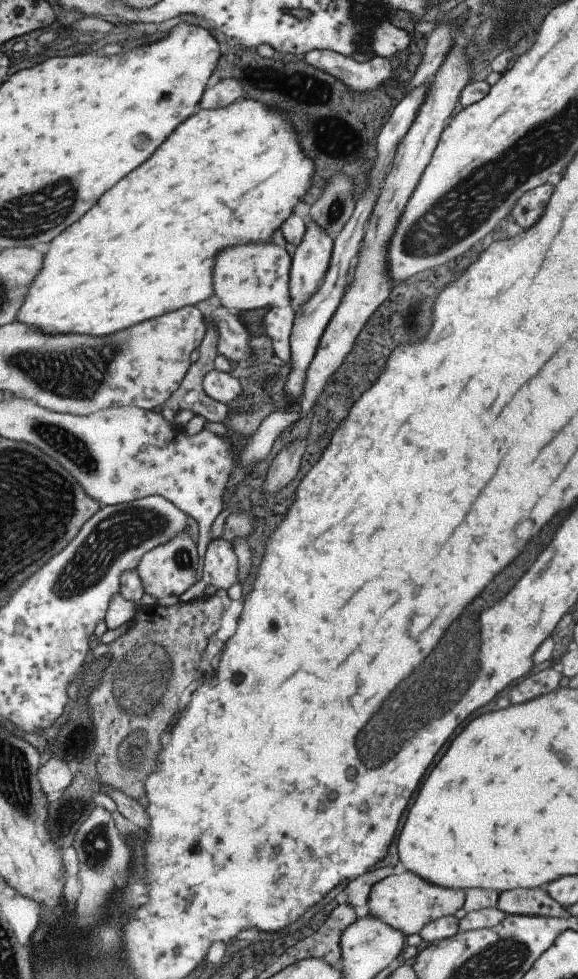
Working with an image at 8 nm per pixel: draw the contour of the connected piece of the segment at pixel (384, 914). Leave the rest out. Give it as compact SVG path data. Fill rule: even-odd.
M399 868L372 886L367 905L371 915L381 918L408 937L410 934L419 934L421 928L434 919L456 914L464 903L465 891L462 889L444 888L406 868Z

